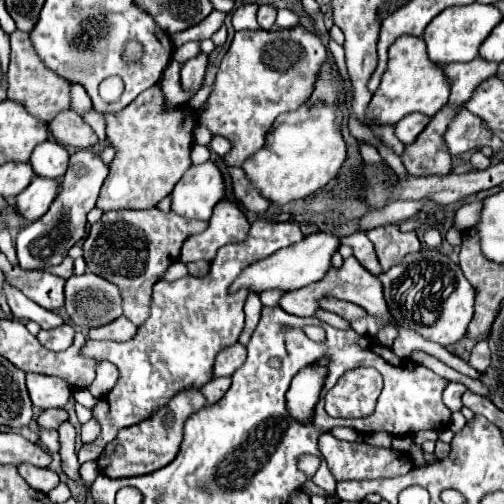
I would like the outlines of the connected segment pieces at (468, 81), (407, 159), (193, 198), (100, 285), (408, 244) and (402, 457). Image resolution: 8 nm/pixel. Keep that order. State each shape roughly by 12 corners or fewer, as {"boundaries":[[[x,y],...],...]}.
{"boundaries":[[[482,58],[444,66],[448,104],[462,106],[498,64]],[[444,106],[400,154],[410,176],[452,172],[444,132],[458,108]],[[214,162],[190,166],[170,192],[172,212],[208,220],[224,198]],[[92,272],[70,276],[66,314],[98,328],[122,316],[120,288]],[[398,224],[368,230],[384,270],[420,250],[416,232]],[[320,436],[336,480],[392,478],[414,464],[398,450]]]}

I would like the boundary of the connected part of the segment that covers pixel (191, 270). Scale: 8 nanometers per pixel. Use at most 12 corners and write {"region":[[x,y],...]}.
{"region":[[206,261],[186,264],[188,273],[194,277],[205,276],[210,269]]}

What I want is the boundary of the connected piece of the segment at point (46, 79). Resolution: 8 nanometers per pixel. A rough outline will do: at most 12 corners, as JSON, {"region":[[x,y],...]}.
{"region":[[26,32],[10,34],[8,100],[50,122],[70,84],[48,72]]}

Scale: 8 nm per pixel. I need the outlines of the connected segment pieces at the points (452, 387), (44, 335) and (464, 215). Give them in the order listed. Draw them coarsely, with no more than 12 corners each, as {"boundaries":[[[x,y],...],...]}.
{"boundaries":[[[450,382],[444,390],[444,404],[452,412],[462,408],[462,394],[468,388]],[[62,324],[40,330],[36,338],[48,350],[66,350],[74,328]],[[480,202],[456,212],[456,226],[470,228],[478,220]]]}

